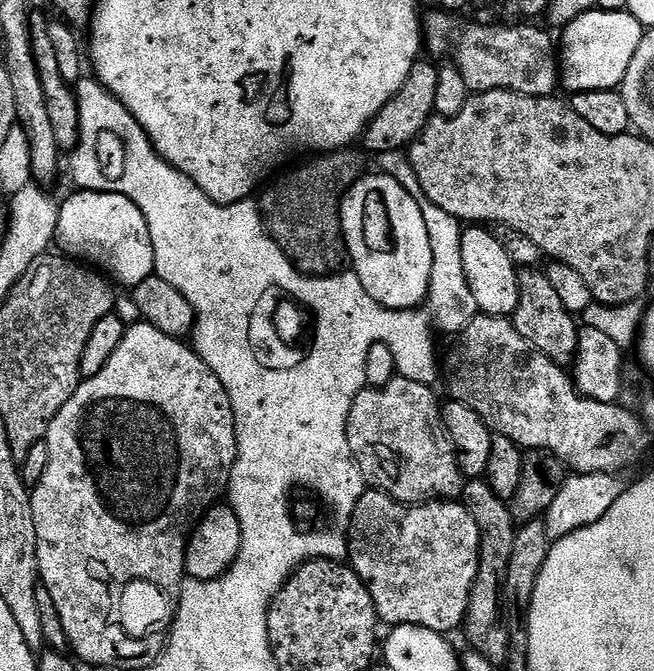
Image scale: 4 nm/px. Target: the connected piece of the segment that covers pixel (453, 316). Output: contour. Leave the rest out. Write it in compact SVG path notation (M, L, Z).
M405 167L404 173L399 173L398 179L400 185L418 202L419 209L422 210L422 218L426 221L426 234L430 234L430 242L432 243L432 269L430 270L426 308L432 311L432 316L442 331L459 334L478 315L474 294L466 282L466 266L462 266L462 234L464 228L461 221L456 220L450 214L446 214L446 210L434 206L434 202L430 202L430 198L426 198L422 186L418 186L418 178L412 167Z

